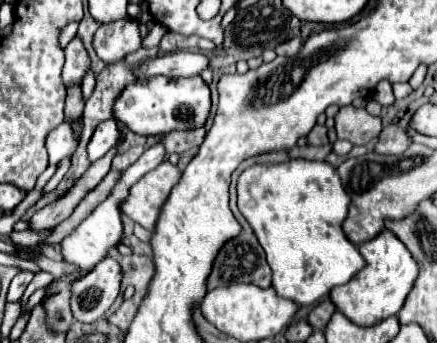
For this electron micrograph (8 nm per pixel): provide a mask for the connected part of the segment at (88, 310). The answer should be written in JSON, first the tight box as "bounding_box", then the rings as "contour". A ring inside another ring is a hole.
{"bounding_box":[71,258,121,322],"contour":[[[105,258],[83,280],[71,284],[71,312],[79,322],[95,322],[115,302],[121,284],[121,268]]]}

